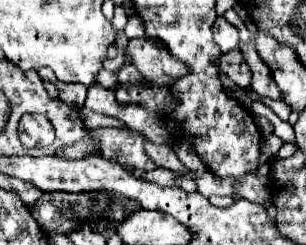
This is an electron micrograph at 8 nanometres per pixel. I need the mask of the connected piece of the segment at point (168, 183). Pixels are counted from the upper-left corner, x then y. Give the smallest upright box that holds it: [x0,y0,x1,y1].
[126,167,176,187]

